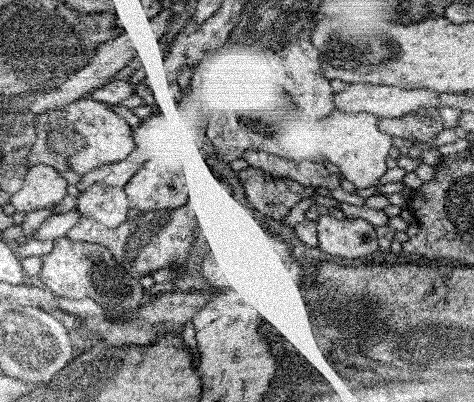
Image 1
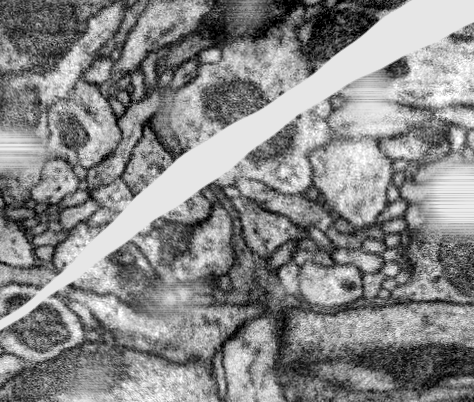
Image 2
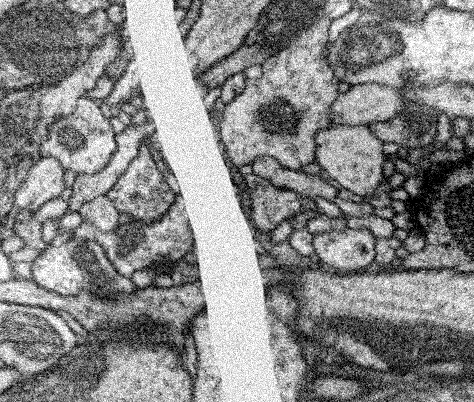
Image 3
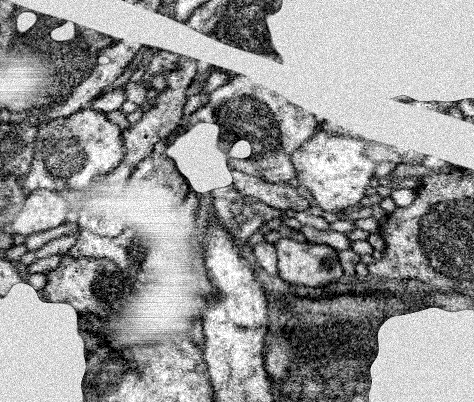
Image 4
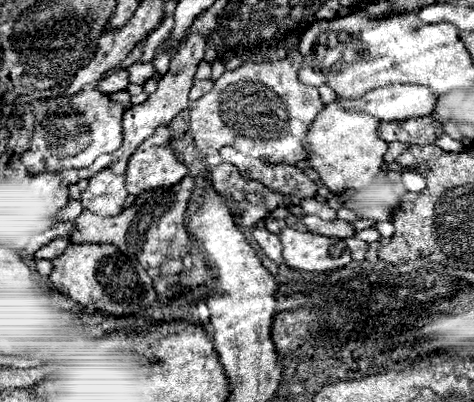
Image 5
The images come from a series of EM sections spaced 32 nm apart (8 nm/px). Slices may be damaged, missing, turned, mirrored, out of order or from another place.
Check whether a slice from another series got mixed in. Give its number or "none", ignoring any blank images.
none

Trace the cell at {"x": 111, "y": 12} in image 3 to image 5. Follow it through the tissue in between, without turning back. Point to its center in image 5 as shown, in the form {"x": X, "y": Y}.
{"x": 126, "y": 6}

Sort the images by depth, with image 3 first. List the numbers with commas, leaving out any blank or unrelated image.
3, 2, 1, 4, 5

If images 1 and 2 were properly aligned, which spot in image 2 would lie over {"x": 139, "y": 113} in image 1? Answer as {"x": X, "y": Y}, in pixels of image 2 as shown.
{"x": 120, "y": 95}

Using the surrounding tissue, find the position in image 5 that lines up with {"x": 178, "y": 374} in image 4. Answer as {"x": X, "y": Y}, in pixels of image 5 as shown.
{"x": 190, "y": 373}

